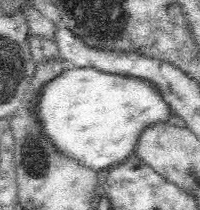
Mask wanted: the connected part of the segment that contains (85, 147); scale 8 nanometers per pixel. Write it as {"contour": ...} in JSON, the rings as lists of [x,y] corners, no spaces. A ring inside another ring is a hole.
{"contour":[[[78,67],[60,74],[44,88],[39,101],[39,115],[47,129],[46,133],[54,140],[57,149],[96,171],[134,154],[148,127],[155,126],[156,123],[168,124],[168,119],[174,114],[177,115],[161,89],[151,79],[108,73],[95,67]]]}

